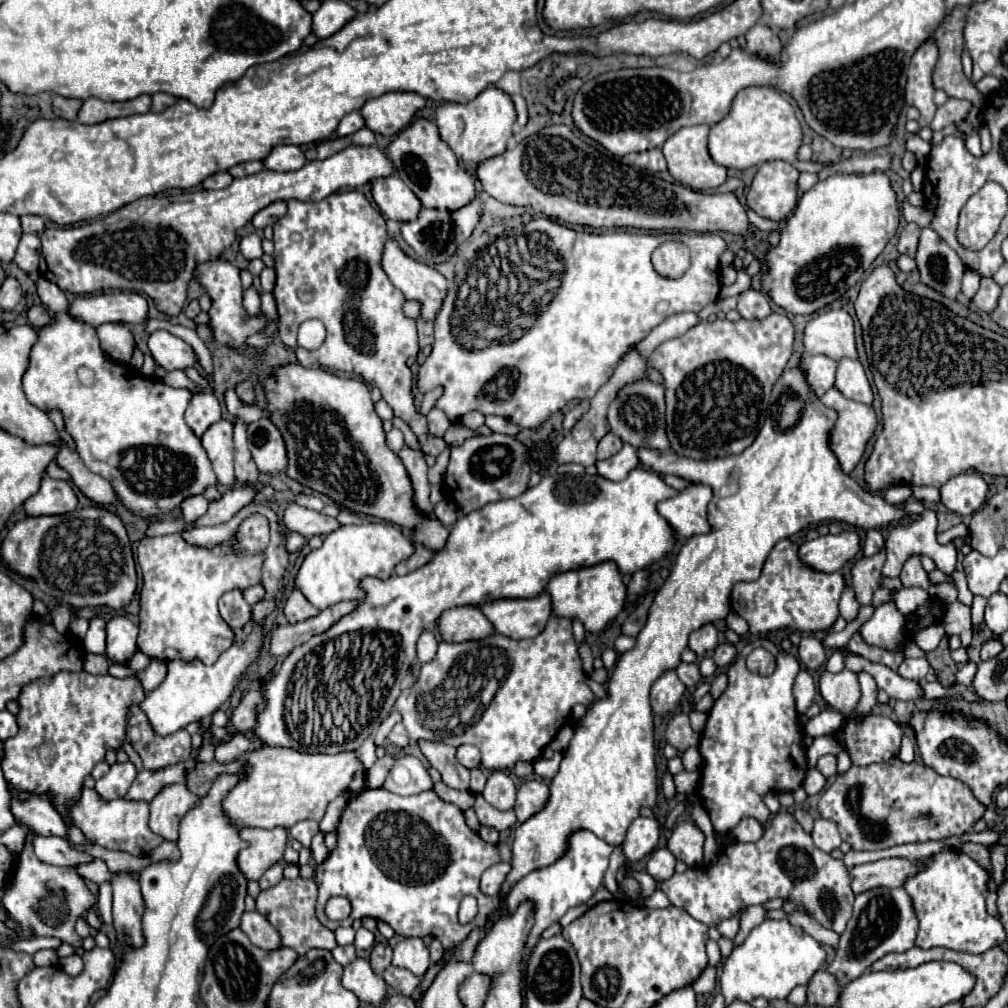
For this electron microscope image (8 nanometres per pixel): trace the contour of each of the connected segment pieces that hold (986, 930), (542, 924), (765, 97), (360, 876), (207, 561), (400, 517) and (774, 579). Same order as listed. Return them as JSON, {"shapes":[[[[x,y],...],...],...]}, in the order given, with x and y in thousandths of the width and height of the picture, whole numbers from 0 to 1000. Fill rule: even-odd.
{"shapes":[[[[951,842],[924,848],[920,864],[910,866],[898,876],[900,886],[906,890],[910,912],[914,916],[910,926],[910,939],[939,939],[971,947],[983,939],[993,938],[997,934],[997,922],[991,912],[983,910],[977,904],[979,872],[981,868],[977,862],[971,860],[963,850],[955,848]]],[[[572,824],[564,832],[564,842],[563,842],[563,846],[557,852],[553,852],[549,858],[545,858],[541,862],[533,862],[529,866],[525,866],[523,870],[519,870],[507,882],[507,886],[501,890],[501,900],[505,904],[513,902],[513,898],[523,894],[523,892],[527,892],[531,896],[531,920],[529,920],[527,930],[523,934],[521,945],[527,943],[533,938],[535,928],[547,916],[553,916],[566,900],[578,898],[578,896],[582,896],[590,888],[590,884],[598,878],[598,868],[602,864],[606,844],[608,844],[608,840],[604,836],[596,834],[594,830],[590,830],[588,826]]],[[[741,86],[727,98],[723,114],[705,126],[703,154],[711,164],[725,168],[743,168],[765,158],[795,164],[797,160],[791,158],[795,138],[795,124],[783,98],[765,86]]],[[[362,783],[358,789],[350,791],[342,799],[334,820],[334,832],[334,842],[328,844],[326,850],[313,862],[313,876],[316,878],[314,912],[330,924],[336,918],[348,918],[352,912],[370,910],[374,914],[382,914],[384,918],[388,918],[394,928],[426,928],[436,932],[441,941],[451,941],[455,936],[463,932],[463,928],[469,922],[479,920],[483,916],[483,910],[487,910],[491,902],[491,892],[481,890],[475,884],[475,870],[483,860],[495,856],[493,838],[479,834],[471,824],[467,824],[461,816],[459,805],[449,797],[438,795],[432,785],[420,785],[416,789],[398,791],[382,783]],[[332,888],[346,892],[350,902],[346,912],[342,912],[340,916],[328,914],[322,908],[322,896]],[[461,888],[469,888],[473,892],[475,906],[469,912],[469,916],[455,918],[453,904]]],[[[257,509],[245,513],[237,521],[233,535],[233,543],[215,541],[211,545],[188,541],[178,529],[140,535],[136,545],[136,557],[142,568],[136,634],[140,648],[160,656],[197,654],[209,660],[231,638],[231,626],[219,616],[215,596],[225,586],[249,582],[259,576],[261,547],[267,539],[265,513]]],[[[283,362],[273,366],[273,372],[259,380],[265,392],[265,408],[269,418],[279,426],[279,432],[285,441],[285,471],[297,477],[303,483],[309,483],[324,493],[328,493],[336,503],[344,503],[350,509],[362,509],[376,515],[382,515],[390,521],[398,521],[400,525],[410,525],[410,535],[426,541],[426,545],[434,547],[441,541],[441,533],[445,531],[443,523],[430,513],[418,513],[414,505],[410,505],[410,483],[398,455],[382,441],[382,428],[378,424],[378,416],[370,406],[370,398],[366,386],[360,378],[336,374],[332,370],[299,364],[299,362]]],[[[783,535],[773,537],[763,549],[755,572],[745,578],[731,578],[725,588],[725,604],[735,610],[747,630],[771,626],[771,624],[791,624],[799,628],[818,626],[832,612],[832,592],[836,586],[836,570],[814,568],[799,563],[791,555],[791,541]]]]}

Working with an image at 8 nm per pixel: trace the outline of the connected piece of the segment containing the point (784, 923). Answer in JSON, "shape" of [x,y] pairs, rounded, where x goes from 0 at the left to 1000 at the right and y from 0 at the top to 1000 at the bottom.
{"shape":[[[781,912],[773,914],[757,914],[747,920],[735,938],[727,941],[727,945],[719,951],[717,965],[713,969],[715,985],[719,995],[727,991],[735,991],[745,995],[751,989],[781,991],[789,977],[801,977],[807,965],[818,955],[816,939],[801,928],[795,920],[787,920]]]}

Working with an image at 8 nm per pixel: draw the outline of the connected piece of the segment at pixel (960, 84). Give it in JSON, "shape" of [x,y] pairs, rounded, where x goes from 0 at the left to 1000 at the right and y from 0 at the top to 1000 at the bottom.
{"shape":[[[945,9],[938,21],[928,29],[926,39],[932,45],[932,61],[926,70],[926,82],[930,88],[936,88],[941,96],[959,98],[971,106],[977,104],[977,94],[961,82],[955,74],[953,66],[953,51],[955,51],[955,27],[957,27],[957,11]]]}

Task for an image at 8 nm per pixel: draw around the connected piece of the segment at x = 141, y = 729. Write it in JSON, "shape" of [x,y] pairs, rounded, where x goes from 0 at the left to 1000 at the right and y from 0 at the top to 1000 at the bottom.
{"shape":[[[132,701],[128,709],[126,735],[138,747],[144,763],[160,763],[186,755],[189,749],[189,729],[184,723],[178,723],[172,729],[160,731],[148,721],[146,709]]]}

